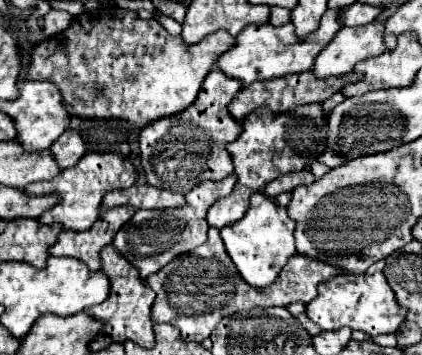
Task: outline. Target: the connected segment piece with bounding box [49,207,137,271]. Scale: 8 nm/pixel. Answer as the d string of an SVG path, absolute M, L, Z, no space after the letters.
M113 207L103 209L101 217L95 221L95 225L83 233L79 231L63 231L59 235L59 241L51 247L51 255L55 257L77 257L87 263L91 271L101 269L101 257L99 251L113 241L115 233L125 225L137 209L133 207Z

